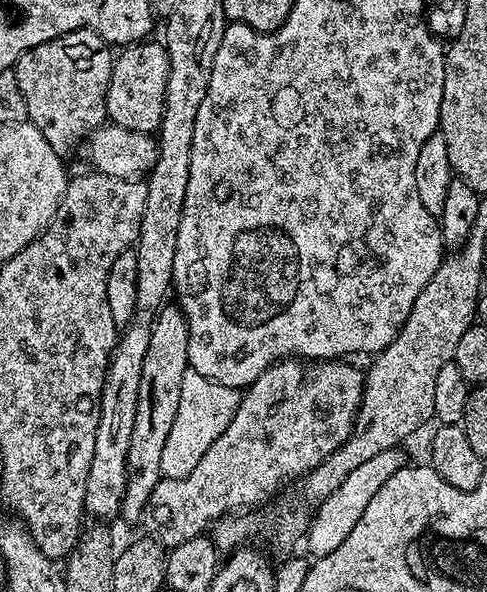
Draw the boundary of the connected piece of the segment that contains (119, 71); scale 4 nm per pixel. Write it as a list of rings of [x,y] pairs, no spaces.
[[[141,41],[125,46],[115,56],[110,85],[106,93],[108,119],[117,127],[131,131],[156,133],[164,116],[167,81],[170,77],[170,57],[163,42]]]

